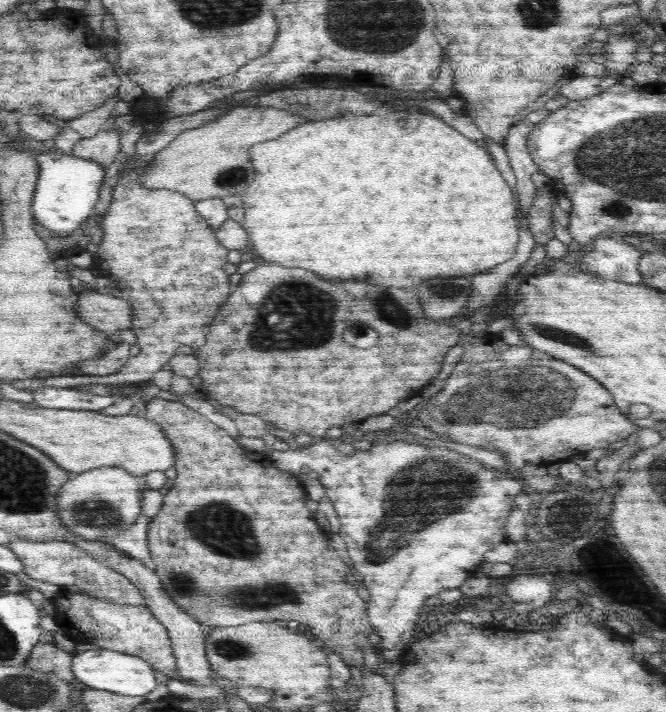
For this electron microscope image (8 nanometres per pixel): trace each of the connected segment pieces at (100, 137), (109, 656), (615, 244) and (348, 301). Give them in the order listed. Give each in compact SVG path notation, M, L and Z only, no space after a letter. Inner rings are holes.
M106 125L93 138L82 138L74 144L72 156L96 161L103 168L110 168L117 154L121 151L121 132Z
M86 650L74 655L72 671L80 682L89 688L96 688L126 696L140 696L152 692L158 682L155 670L139 656L112 650Z
M619 234L600 235L592 247L578 254L588 272L606 280L641 284L643 276L638 265L646 252L625 243Z
M265 263L247 272L237 286L238 290L226 300L226 304L216 314L216 320L210 324L210 332L206 334L206 338L208 338L206 344L194 353L200 365L198 375L201 378L201 384L198 390L202 392L207 401L216 398L220 402L218 406L234 406L238 410L237 413L256 414L264 422L272 422L272 424L268 424L271 428L288 430L293 434L305 432L315 439L324 438L326 431L332 427L351 429L355 424L348 424L348 422L356 422L356 420L364 420L368 416L384 414L390 408L398 406L402 400L410 398L416 390L426 386L433 378L438 377L440 370L442 370L442 364L444 364L444 356L446 356L448 350L458 345L458 340L465 337L456 325L450 326L446 319L432 320L424 316L424 310L422 310L420 302L416 302L416 296L412 292L400 290L400 288L384 288L384 286L358 284L358 282L326 282L326 280L320 280L314 272L300 270L300 268L284 268L284 266L274 263ZM354 324L366 326L367 329L364 331L348 329L348 326L354 326ZM254 394L262 394L262 396L268 394L268 398L258 398L256 402L274 402L274 404L234 404L234 402L252 402L250 396L254 396Z

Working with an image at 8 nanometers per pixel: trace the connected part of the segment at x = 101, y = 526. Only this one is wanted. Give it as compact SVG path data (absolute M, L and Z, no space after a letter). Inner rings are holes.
M106 466L69 473L69 479L60 488L56 498L56 513L60 524L88 540L116 536L134 524L142 512L140 500L143 496L142 488L146 486L143 477L134 476L120 467Z

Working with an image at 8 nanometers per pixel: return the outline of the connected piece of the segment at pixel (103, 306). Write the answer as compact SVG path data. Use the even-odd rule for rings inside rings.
M96 290L78 294L76 313L94 329L115 339L118 330L132 330L132 307L122 297L112 297Z

